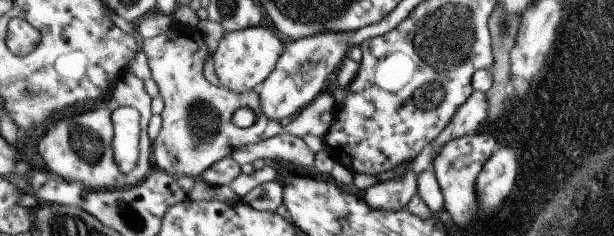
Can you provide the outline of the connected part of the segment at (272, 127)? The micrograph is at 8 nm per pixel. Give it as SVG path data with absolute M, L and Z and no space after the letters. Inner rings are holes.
M176 25L169 33L142 40L142 48L152 70L152 79L159 83L160 97L165 101L162 128L155 139L153 163L155 167L167 171L170 175L193 177L197 181L209 167L231 157L237 149L281 133L289 133L299 138L314 135L321 139L329 134L331 125L325 125L321 115L334 112L338 105L335 101L337 97L323 93L284 127L280 121L273 121L263 115L258 89L249 93L235 93L205 78L204 66L209 49L205 44L205 37L195 29ZM241 107L249 107L257 113L257 123L253 127L241 129L233 123L233 115Z

